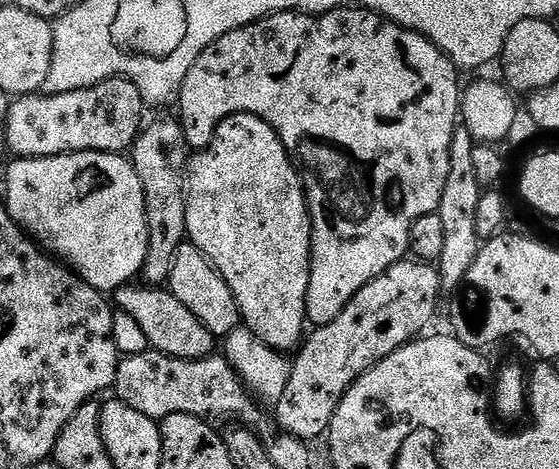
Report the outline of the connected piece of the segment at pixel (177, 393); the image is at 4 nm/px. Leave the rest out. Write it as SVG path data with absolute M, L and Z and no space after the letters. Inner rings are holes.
M149 348L143 354L121 359L112 390L117 401L144 412L144 416L161 420L173 414L187 414L203 420L241 420L250 428L262 422L263 407L248 393L238 374L222 356L208 358L173 358Z

